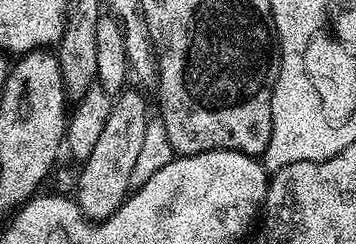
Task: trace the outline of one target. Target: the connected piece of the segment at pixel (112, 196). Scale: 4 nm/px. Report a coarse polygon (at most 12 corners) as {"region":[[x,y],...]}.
{"region":[[125,90],[74,199],[87,220],[110,219],[128,199],[148,136],[145,93]]}

